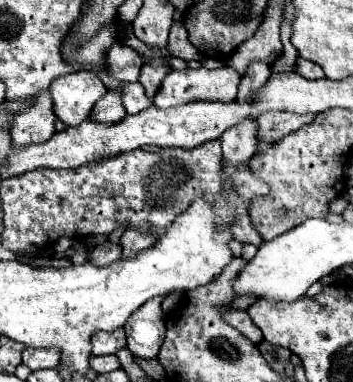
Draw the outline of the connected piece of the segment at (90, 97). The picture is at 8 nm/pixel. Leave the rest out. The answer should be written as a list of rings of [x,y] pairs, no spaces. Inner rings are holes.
[[[76,71],[62,75],[50,85],[52,109],[60,121],[70,127],[80,125],[88,119],[94,103],[106,95],[104,83],[92,71]]]

